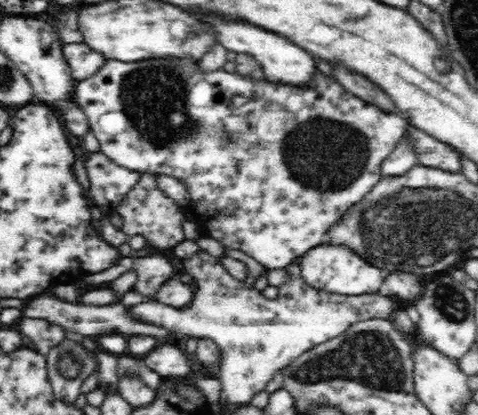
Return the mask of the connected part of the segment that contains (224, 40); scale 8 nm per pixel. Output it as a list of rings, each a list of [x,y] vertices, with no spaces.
[[[204,18],[204,22],[212,22],[216,30],[220,30],[220,44],[232,52],[246,52],[252,54],[264,72],[265,80],[288,86],[304,86],[310,88],[314,84],[319,71],[314,63],[314,58],[308,51],[304,52],[296,44],[288,42],[280,34],[272,34],[260,30],[258,26],[248,26],[246,22],[220,22],[220,18]]]

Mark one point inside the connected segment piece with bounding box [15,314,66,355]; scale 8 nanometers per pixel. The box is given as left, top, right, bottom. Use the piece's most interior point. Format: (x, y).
(43, 335)

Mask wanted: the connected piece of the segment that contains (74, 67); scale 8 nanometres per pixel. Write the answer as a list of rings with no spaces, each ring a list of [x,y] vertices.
[[[64,44],[62,50],[71,75],[76,81],[90,78],[104,64],[104,56],[100,56],[96,50],[92,52],[86,44]]]

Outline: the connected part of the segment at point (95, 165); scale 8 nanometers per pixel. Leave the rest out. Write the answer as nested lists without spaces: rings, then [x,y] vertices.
[[[101,151],[89,154],[85,168],[90,179],[89,197],[106,215],[115,212],[117,204],[141,176],[138,172],[118,166]]]

